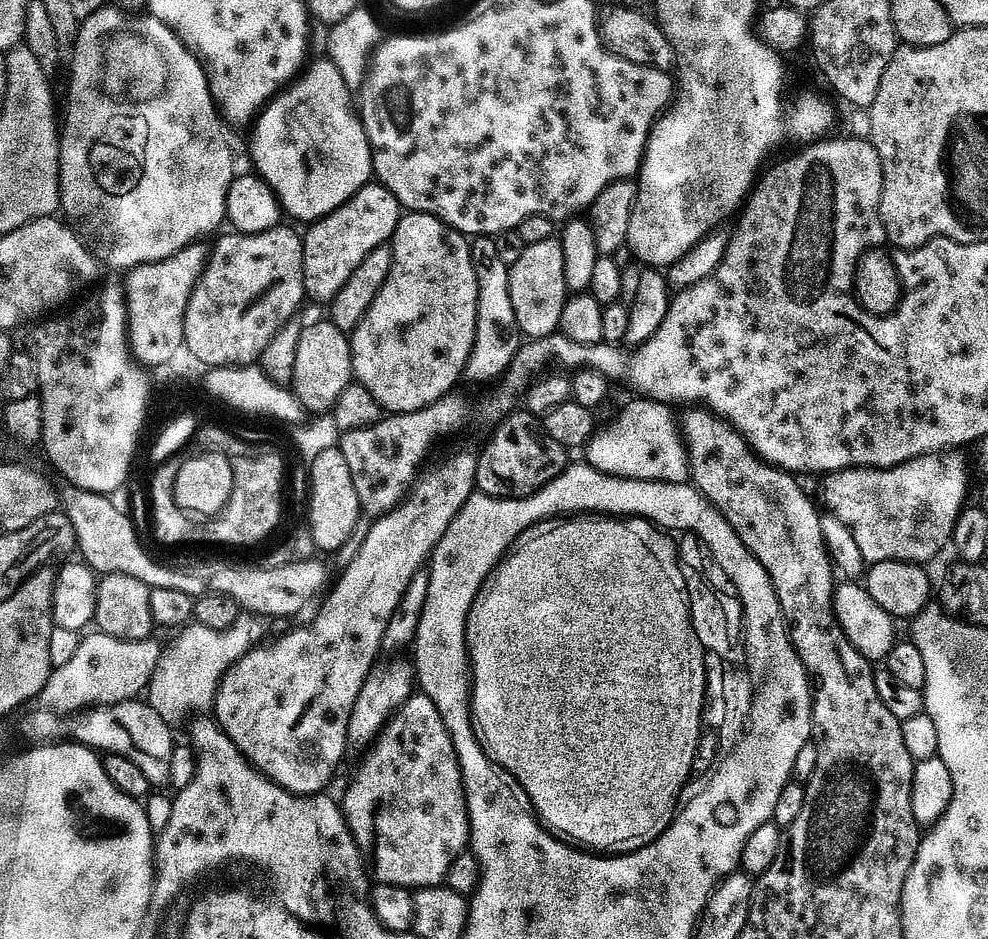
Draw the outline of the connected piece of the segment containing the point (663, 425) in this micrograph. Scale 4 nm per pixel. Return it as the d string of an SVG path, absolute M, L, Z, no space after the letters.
M636 398L636 401L625 410L620 421L613 428L608 428L605 432L603 429L588 441L586 445L587 463L599 472L605 472L608 476L621 476L627 480L653 480L667 484L689 483L688 450L684 443L681 425L678 423L678 416L675 416L672 411L669 405L659 404L656 400Z

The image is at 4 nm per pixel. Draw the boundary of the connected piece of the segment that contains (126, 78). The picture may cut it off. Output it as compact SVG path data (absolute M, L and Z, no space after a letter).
M101 6L97 12L83 17L78 42L70 57L72 81L68 84L68 113L62 116L60 133L60 186L58 200L64 207L63 219L75 228L80 239L88 245L89 252L101 265L131 270L143 264L154 264L203 241L221 223L225 223L227 194L232 181L238 176L236 152L232 149L232 132L224 119L215 97L205 65L193 49L177 36L174 29L166 26L151 14L139 16L136 12L123 12L120 8Z

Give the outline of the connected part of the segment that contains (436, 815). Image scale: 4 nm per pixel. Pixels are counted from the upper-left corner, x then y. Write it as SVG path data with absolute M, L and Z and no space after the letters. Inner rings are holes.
M423 694L410 697L365 756L368 757L361 762L352 785L344 792L342 811L356 845L370 865L375 883L409 890L441 887L448 879L450 866L454 866L454 858L469 847L470 829L462 761L454 750L446 722L442 722L442 714L438 714L438 706Z

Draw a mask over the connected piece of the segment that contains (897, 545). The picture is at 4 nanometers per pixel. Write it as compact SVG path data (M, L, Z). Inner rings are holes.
M936 462L905 464L887 470L847 470L833 472L827 477L824 492L833 504L839 519L851 529L858 550L869 565L887 560L905 560L911 564L927 565L953 539L953 528L965 507L968 480L960 472L940 472Z

